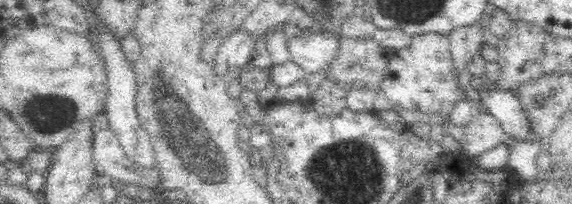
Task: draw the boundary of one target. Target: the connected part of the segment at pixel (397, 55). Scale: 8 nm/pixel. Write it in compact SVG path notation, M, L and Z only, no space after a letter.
M430 32L413 35L413 44L407 48L390 50L387 76L380 86L395 103L406 109L419 110L426 117L438 117L449 130L460 128L451 121L451 112L455 104L465 98L450 48L448 34Z

